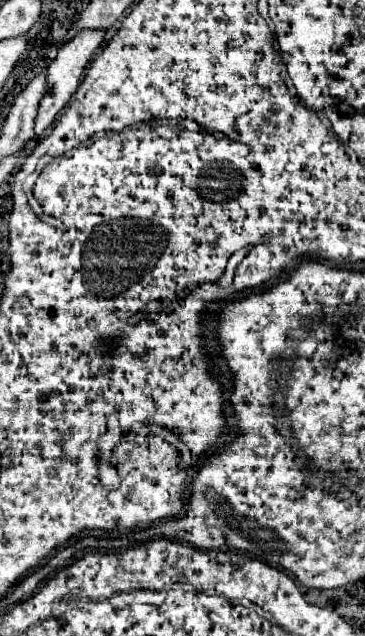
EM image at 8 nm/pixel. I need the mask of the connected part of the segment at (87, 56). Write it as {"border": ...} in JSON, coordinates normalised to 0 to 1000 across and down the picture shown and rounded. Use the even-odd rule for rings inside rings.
{"border":[[[236,47],[225,53],[208,53],[203,63],[192,63],[181,72],[170,72],[164,82],[159,82],[159,88],[153,88],[153,94],[137,97],[137,104],[126,107],[132,151],[121,151],[115,160],[110,160],[110,167],[104,167],[104,182],[99,182],[99,198],[93,198],[99,214],[121,211],[121,204],[148,192],[153,179],[186,164],[186,157],[197,154],[197,148],[214,142],[225,113],[241,104],[241,97],[252,94],[252,88],[263,85],[263,79],[279,72],[279,66],[285,66],[285,50],[279,47]]]}

